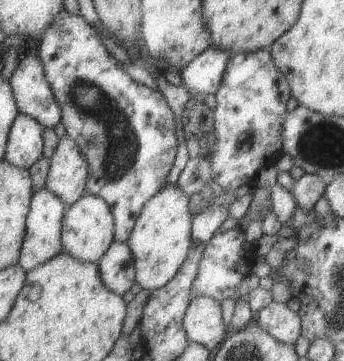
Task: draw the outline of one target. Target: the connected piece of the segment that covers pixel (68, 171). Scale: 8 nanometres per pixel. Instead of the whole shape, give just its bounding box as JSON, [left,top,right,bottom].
[46,135,88,207]

